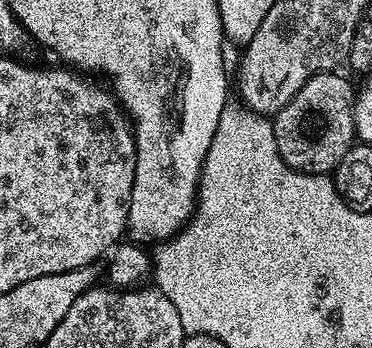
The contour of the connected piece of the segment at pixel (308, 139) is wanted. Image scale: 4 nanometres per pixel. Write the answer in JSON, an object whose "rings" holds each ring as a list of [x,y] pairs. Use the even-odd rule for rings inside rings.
{"rings":[[[325,71],[315,73],[314,76],[300,88],[274,115],[272,126],[274,127],[274,139],[278,143],[278,155],[292,169],[300,173],[322,173],[331,174],[336,165],[346,155],[346,151],[352,148],[356,137],[356,124],[352,119],[352,106],[354,104],[354,89],[348,86],[344,77],[339,77],[339,72]]]}

